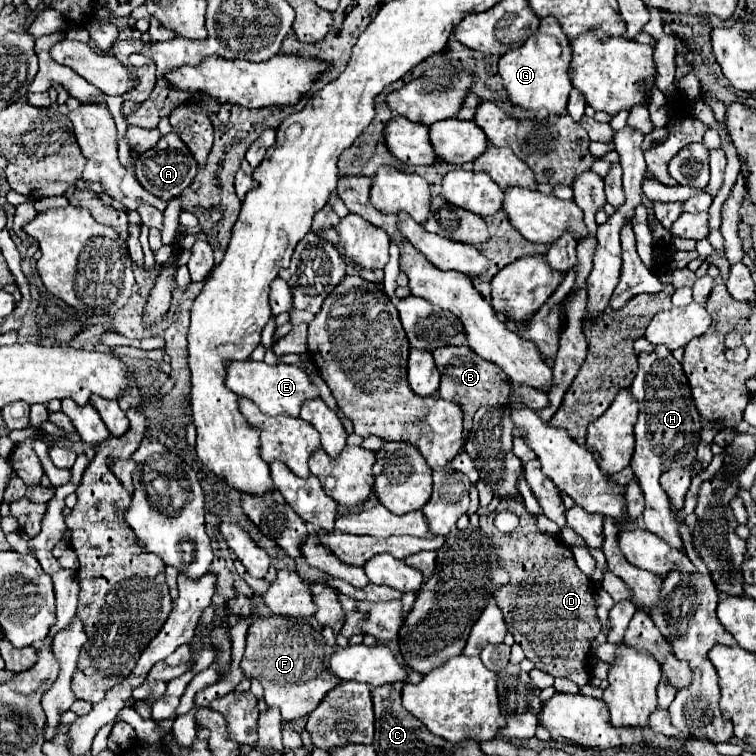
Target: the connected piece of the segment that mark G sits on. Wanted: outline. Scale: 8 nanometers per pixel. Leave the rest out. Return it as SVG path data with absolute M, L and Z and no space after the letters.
M546 17L540 21L540 27L526 43L514 51L508 51L500 57L498 71L504 79L504 89L508 93L508 99L512 105L540 111L546 109L550 115L562 115L566 113L568 95L572 91L570 79L568 79L568 65L572 59L570 41L560 29L558 21L554 17Z

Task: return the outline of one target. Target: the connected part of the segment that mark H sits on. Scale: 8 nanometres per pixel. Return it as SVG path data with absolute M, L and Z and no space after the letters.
M658 345L650 353L644 351L638 355L638 365L640 365L638 373L630 385L630 393L640 407L638 421L634 425L636 449L630 467L634 469L636 479L646 497L646 509L644 509L646 529L662 537L670 547L682 549L678 525L670 511L668 495L666 491L662 491L658 477L670 467L688 465L690 461L694 461L696 447L700 443L700 429L702 429L700 415L698 409L694 407L694 399L690 395L690 385L682 371L682 365L680 361L674 359L670 349Z

